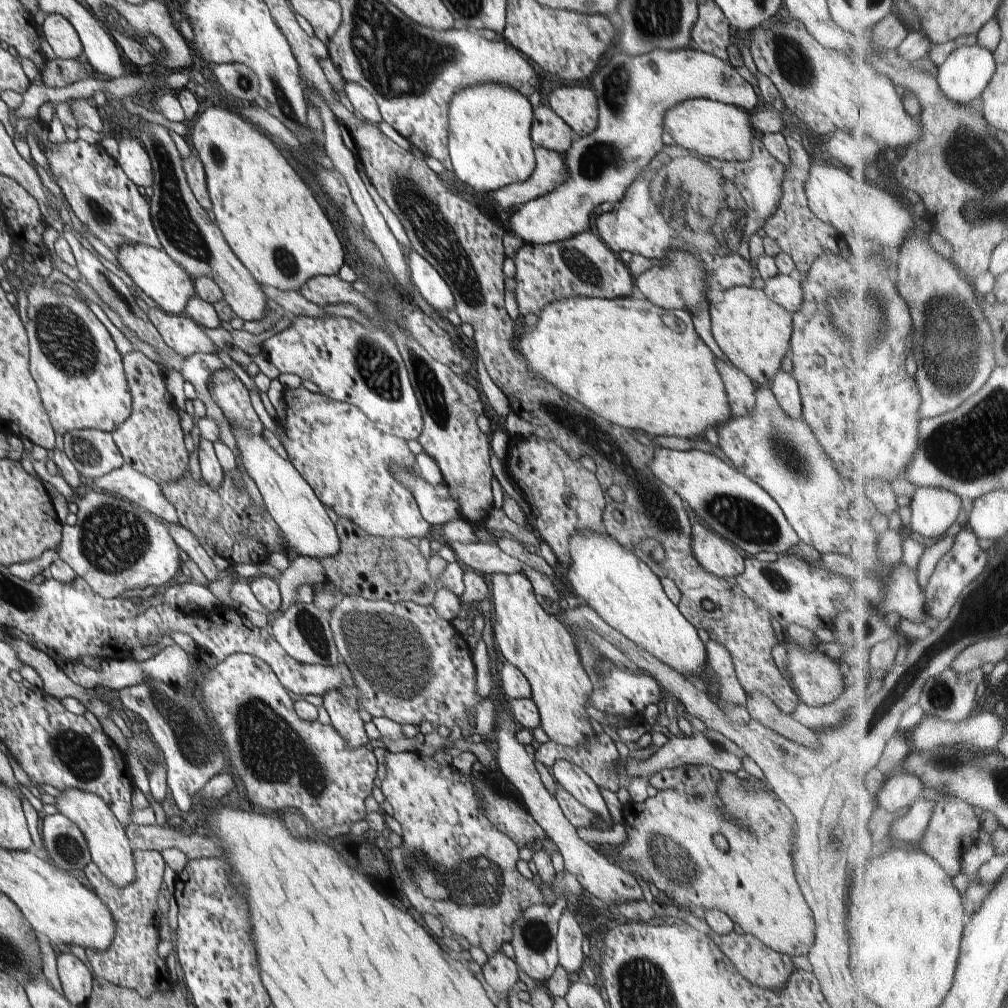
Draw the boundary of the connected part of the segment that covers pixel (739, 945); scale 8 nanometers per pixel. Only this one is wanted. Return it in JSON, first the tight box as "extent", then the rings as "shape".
{"extent":[712,930,795,989],"shape":[[[734,930],[727,935],[719,935],[713,932],[712,936],[712,940],[721,948],[725,956],[732,961],[740,974],[752,984],[767,989],[781,989],[790,981],[789,976],[795,969],[791,956],[776,952],[750,933],[744,933],[739,930]]]}

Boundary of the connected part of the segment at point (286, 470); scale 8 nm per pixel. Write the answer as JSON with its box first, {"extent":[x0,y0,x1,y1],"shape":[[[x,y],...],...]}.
{"extent":[231,426,340,558],"shape":[[[231,426],[236,444],[239,448],[239,466],[252,482],[258,487],[263,498],[265,509],[272,515],[282,532],[286,547],[296,552],[296,555],[311,556],[312,558],[337,555],[340,541],[335,524],[328,517],[326,507],[316,496],[312,487],[294,468],[290,459],[282,458],[262,434],[255,435],[242,427]]]}

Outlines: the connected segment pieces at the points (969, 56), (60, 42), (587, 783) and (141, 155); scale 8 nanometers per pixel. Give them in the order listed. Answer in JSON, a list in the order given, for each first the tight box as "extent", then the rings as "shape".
[{"extent":[939,45,998,103],"shape":[[[978,45],[963,46],[941,66],[939,81],[950,99],[969,103],[983,96],[998,70],[995,51]]]},{"extent":[40,14,83,58],"shape":[[[46,14],[40,20],[41,34],[48,41],[58,58],[83,58],[83,44],[76,29],[61,14]]]},{"extent":[550,759,612,828],"shape":[[[560,759],[551,766],[550,771],[558,785],[597,816],[595,819],[596,828],[610,828],[612,826],[611,814],[605,799],[597,784],[582,768]]]},{"extent":[117,138,153,186],"shape":[[[118,138],[119,152],[117,163],[126,176],[136,186],[153,186],[153,166],[151,156],[137,139]]]}]

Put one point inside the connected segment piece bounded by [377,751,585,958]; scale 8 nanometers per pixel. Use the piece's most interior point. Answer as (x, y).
(455, 864)

